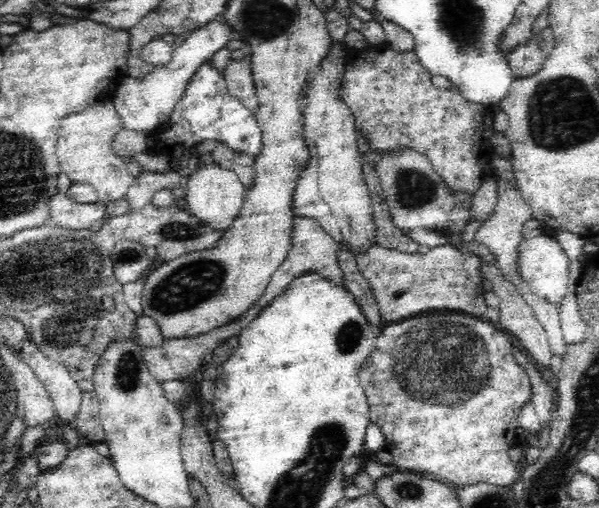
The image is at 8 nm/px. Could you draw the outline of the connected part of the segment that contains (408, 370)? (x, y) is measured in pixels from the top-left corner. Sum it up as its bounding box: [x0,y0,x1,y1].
[359,312,534,487]

